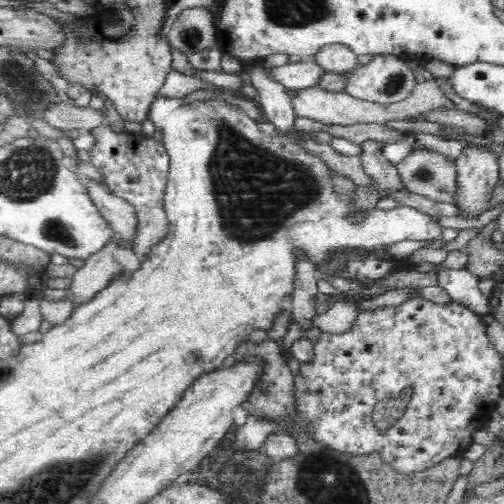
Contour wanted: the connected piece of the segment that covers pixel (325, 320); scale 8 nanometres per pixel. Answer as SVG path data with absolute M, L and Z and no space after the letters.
M338 301L331 304L325 313L316 314L312 326L330 334L344 334L354 326L356 318L358 318L356 305L352 302Z

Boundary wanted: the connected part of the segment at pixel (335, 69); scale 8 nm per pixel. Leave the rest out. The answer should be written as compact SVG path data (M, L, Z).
M330 44L328 47L322 47L316 53L312 60L322 66L325 72L344 74L360 66L359 56L350 47L343 44Z

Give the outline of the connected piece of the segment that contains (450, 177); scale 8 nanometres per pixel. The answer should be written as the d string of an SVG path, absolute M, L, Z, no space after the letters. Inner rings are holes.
M418 144L413 148L410 160L395 167L410 192L434 201L452 203L457 183L454 160Z

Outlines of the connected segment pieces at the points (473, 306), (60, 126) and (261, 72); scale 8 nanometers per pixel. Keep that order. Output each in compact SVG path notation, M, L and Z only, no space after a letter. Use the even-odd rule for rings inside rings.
M441 268L438 270L437 285L447 292L450 300L470 308L477 315L489 313L490 297L480 290L479 278L467 268Z
M62 101L51 104L41 115L52 128L64 132L71 130L86 132L106 122L104 112L89 106L74 106Z
M259 65L250 70L245 70L252 86L259 93L257 102L265 121L272 122L278 132L292 130L294 120L297 117L292 109L292 101L288 95L288 89L278 83L274 77L270 77L269 70Z

